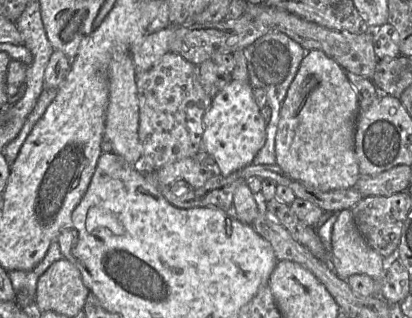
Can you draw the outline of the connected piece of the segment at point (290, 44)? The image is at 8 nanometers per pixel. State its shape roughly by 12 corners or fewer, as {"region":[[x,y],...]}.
{"region":[[281,32],[245,47],[249,83],[271,117],[252,164],[276,164],[280,109],[307,51]]}

